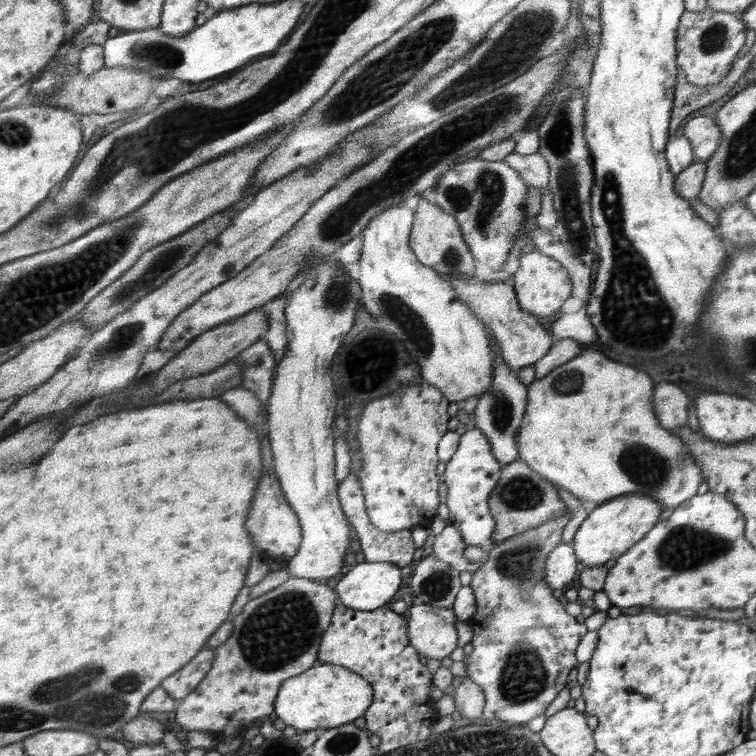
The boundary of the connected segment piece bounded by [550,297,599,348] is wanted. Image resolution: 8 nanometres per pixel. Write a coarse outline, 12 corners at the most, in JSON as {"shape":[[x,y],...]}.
{"shape":[[582,300],[564,304],[550,330],[555,341],[574,339],[592,348],[598,335]]}

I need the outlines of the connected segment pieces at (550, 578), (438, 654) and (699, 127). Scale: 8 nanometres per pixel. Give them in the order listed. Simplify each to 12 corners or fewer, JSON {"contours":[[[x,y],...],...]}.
{"contours":[[[573,544],[548,555],[544,580],[560,590],[580,570]],[[415,603],[408,635],[426,658],[442,660],[458,646],[450,608]],[[711,117],[685,124],[693,162],[706,162],[718,148],[721,130]]]}

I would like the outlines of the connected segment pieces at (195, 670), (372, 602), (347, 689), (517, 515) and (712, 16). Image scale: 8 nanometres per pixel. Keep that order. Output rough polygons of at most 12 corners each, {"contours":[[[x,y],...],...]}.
{"contours":[[[214,649],[200,652],[184,672],[163,682],[182,701],[214,666]],[[358,563],[336,584],[339,603],[375,611],[402,582],[392,563]],[[318,663],[279,689],[273,718],[320,732],[365,716],[359,673]],[[519,459],[490,496],[496,542],[569,512]],[[684,12],[677,48],[686,79],[718,84],[747,30],[737,13]]]}

